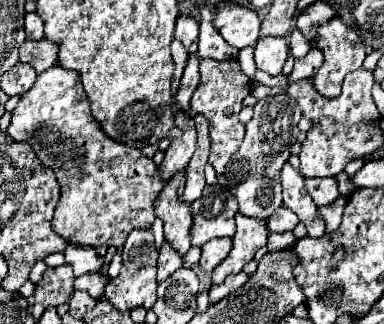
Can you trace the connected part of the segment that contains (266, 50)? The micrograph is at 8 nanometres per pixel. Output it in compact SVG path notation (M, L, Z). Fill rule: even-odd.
M265 38L255 46L255 64L259 70L277 76L283 70L283 64L289 56L289 46L285 38Z

